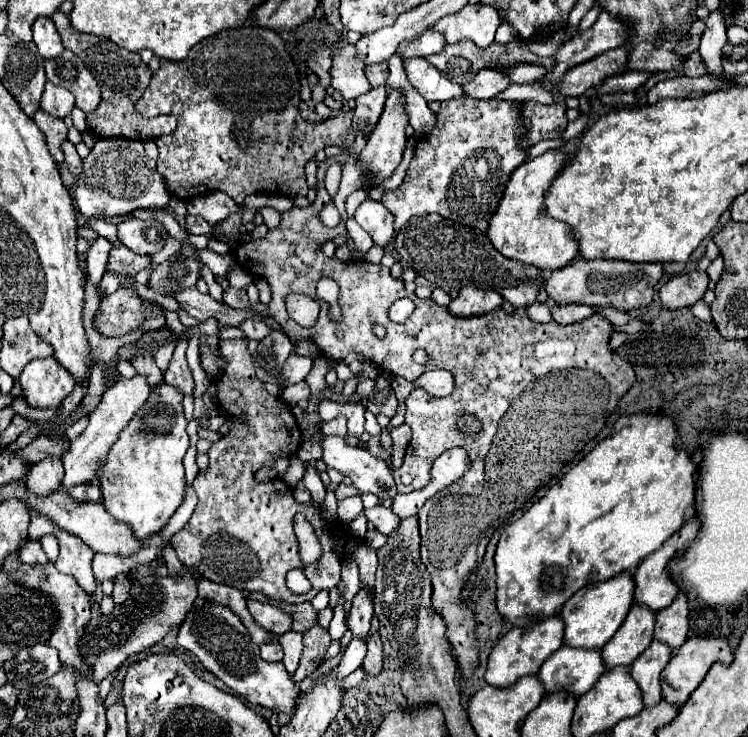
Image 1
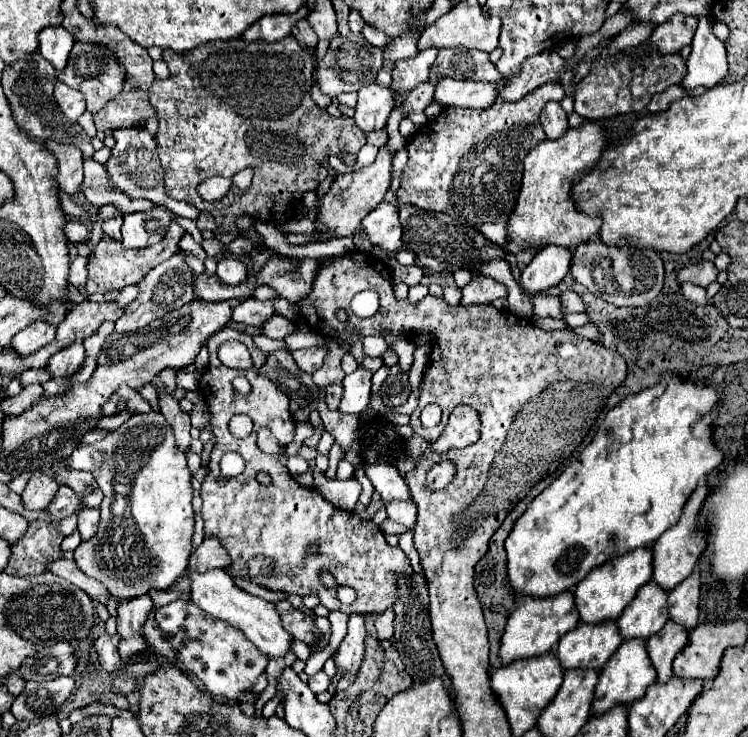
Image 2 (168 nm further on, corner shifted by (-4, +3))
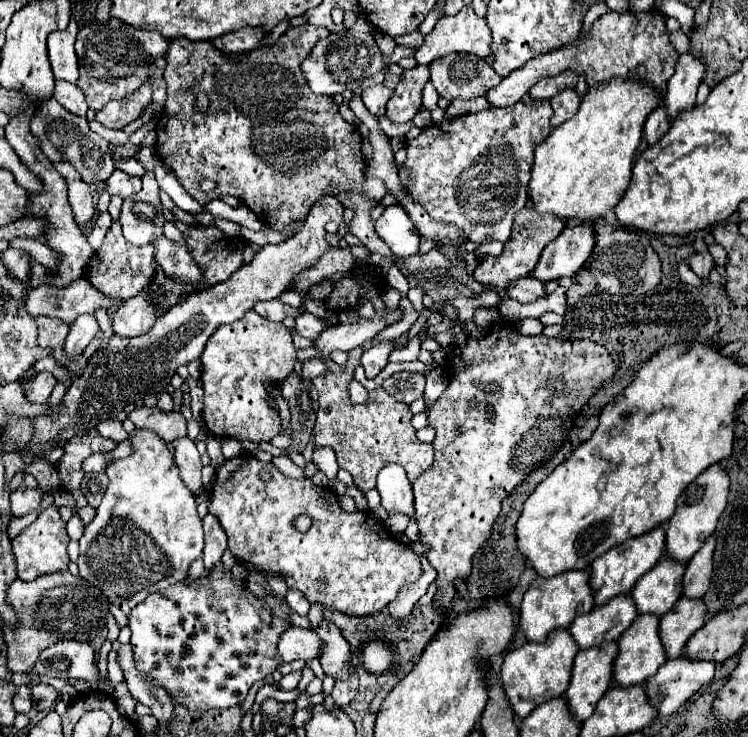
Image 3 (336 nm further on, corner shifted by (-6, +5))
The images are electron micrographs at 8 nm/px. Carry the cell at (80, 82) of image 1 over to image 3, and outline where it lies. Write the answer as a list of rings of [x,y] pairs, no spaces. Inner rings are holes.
[[[118,18],[82,26],[76,40],[76,56],[80,66],[80,78],[76,84],[84,92],[90,110],[102,110],[108,100],[124,98],[134,92],[146,80],[148,66],[154,58],[166,52],[166,44],[168,42],[164,36],[130,28]]]

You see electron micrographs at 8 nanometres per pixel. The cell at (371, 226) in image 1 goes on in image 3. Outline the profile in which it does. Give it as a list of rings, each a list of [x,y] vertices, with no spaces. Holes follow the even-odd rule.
[[[398,204],[386,206],[382,216],[374,222],[376,234],[390,246],[394,256],[412,256],[418,252],[420,236],[414,232],[414,224],[410,224],[410,218]]]

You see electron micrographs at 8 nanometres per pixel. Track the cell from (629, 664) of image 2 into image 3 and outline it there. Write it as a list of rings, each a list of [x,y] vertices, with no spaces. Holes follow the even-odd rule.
[[[636,616],[634,624],[620,636],[618,640],[618,654],[614,660],[614,684],[620,688],[638,686],[648,676],[654,676],[658,668],[666,662],[666,656],[662,652],[662,642],[658,640],[658,618],[656,616]]]

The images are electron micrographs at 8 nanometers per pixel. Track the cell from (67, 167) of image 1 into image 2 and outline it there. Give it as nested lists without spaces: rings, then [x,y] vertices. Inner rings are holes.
[[[86,158],[84,160],[84,182],[82,182],[82,194],[86,196],[86,200],[92,206],[106,206],[106,204],[114,204],[118,206],[120,212],[130,214],[130,212],[144,212],[150,210],[154,204],[140,198],[140,200],[132,200],[128,198],[124,192],[116,190],[116,186],[112,186],[106,166]]]

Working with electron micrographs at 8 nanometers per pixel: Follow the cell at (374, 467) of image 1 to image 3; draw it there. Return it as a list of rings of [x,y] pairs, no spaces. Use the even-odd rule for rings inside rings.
[[[398,464],[384,466],[378,472],[378,492],[382,496],[382,506],[388,512],[402,512],[414,516],[414,496],[412,484],[406,478],[406,472]]]

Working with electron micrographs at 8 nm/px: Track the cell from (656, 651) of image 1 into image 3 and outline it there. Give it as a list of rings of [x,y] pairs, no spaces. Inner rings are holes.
[[[684,596],[674,604],[674,608],[660,620],[660,640],[666,650],[668,660],[682,656],[688,638],[704,626],[706,606],[702,600],[686,600]]]

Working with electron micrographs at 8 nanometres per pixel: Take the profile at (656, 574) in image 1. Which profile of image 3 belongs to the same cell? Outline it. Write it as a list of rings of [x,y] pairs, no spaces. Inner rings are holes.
[[[720,464],[710,466],[702,476],[698,476],[678,498],[676,514],[666,524],[666,550],[664,554],[680,564],[688,564],[688,560],[704,546],[706,538],[716,530],[718,518],[722,516],[728,502],[728,474]]]

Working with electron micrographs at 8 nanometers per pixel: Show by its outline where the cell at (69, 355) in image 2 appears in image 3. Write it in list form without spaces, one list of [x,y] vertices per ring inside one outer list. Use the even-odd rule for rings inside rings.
[[[92,314],[78,316],[78,320],[74,320],[70,324],[70,334],[68,334],[66,344],[64,344],[66,356],[70,360],[78,360],[96,332],[98,332],[98,322],[96,322],[96,318]]]

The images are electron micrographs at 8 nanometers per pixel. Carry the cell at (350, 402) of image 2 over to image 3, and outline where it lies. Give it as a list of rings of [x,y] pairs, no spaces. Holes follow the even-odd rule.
[[[382,342],[362,354],[362,366],[366,370],[368,380],[376,378],[376,374],[380,374],[380,370],[388,364],[390,352],[392,352],[392,342]]]

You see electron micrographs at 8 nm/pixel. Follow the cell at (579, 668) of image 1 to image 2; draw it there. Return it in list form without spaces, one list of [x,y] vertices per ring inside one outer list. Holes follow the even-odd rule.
[[[580,622],[574,630],[564,634],[558,644],[558,658],[564,670],[568,668],[602,668],[608,658],[622,644],[616,622],[612,626],[584,626]]]

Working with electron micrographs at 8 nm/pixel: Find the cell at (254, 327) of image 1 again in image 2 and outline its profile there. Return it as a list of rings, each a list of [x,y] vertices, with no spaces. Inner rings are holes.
[[[274,314],[262,328],[264,328],[266,336],[274,338],[274,340],[280,340],[280,338],[284,340],[286,336],[290,336],[298,330],[296,322],[290,322],[290,320],[286,320],[284,316],[278,316],[278,314]]]

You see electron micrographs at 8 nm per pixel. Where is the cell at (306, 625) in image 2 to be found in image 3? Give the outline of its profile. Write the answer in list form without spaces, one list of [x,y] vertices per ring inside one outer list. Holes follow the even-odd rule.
[[[322,620],[320,626],[312,626],[312,630],[318,634],[318,638],[324,642],[320,646],[320,664],[326,674],[334,678],[346,678],[346,662],[350,660],[350,644],[340,634],[338,626]]]

